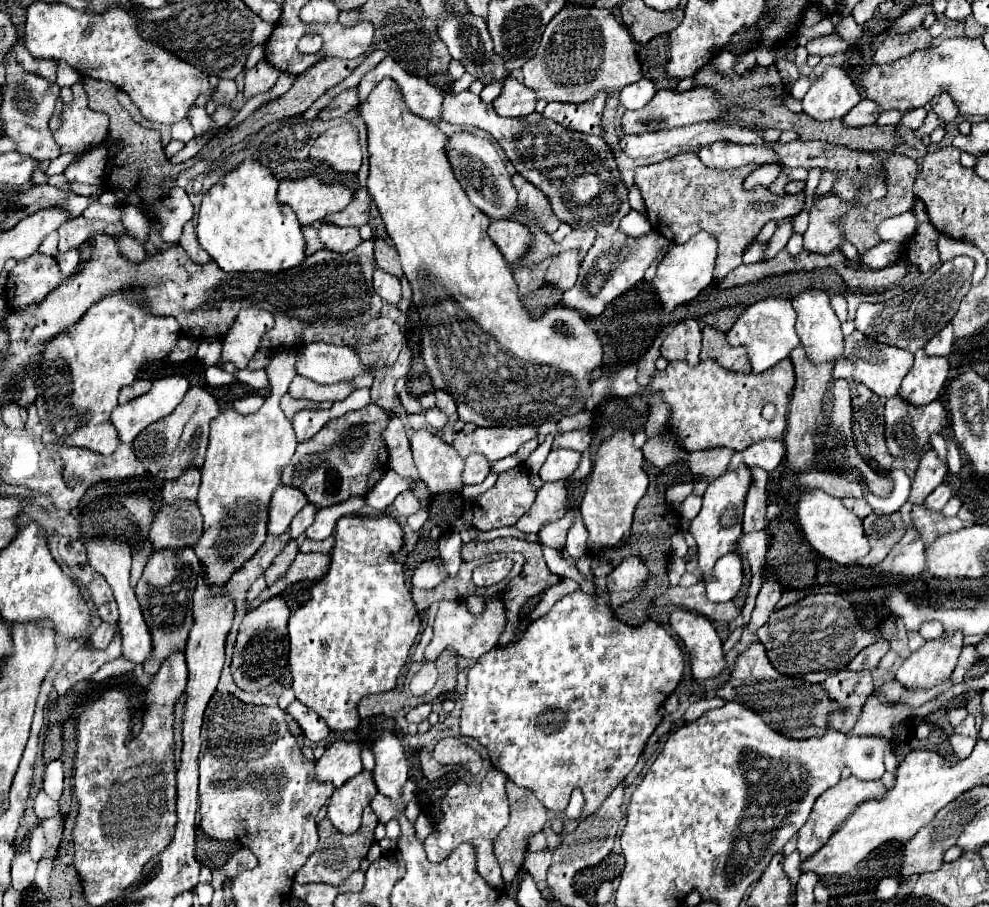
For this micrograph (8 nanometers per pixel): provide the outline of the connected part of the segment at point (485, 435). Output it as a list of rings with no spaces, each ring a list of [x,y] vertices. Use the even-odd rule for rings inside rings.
[[[517,426],[517,428],[477,428],[471,434],[457,432],[453,440],[453,448],[461,458],[467,458],[473,452],[483,454],[489,462],[497,462],[505,456],[517,452],[521,444],[537,436],[537,428],[533,426]]]

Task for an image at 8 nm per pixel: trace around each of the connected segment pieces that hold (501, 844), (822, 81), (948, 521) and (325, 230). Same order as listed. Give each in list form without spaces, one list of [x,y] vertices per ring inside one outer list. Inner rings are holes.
[[[507,780],[507,798],[509,798],[509,808],[511,808],[511,820],[509,824],[501,830],[501,834],[495,840],[495,856],[497,862],[501,864],[503,870],[503,884],[509,886],[513,882],[513,878],[517,876],[521,862],[523,862],[523,854],[527,850],[527,840],[531,838],[531,834],[537,834],[543,830],[545,822],[549,820],[547,816],[547,808],[535,798],[535,794],[527,788],[519,788],[517,784],[513,784],[511,780]]]
[[[829,66],[811,82],[803,98],[803,112],[815,120],[843,118],[861,100],[855,82],[837,66]]]
[[[913,504],[909,516],[913,526],[921,534],[925,548],[929,548],[937,540],[937,536],[957,532],[963,528],[963,522],[959,518],[945,518],[941,512],[931,512],[921,504]]]
[[[321,224],[319,240],[327,250],[333,252],[351,252],[361,244],[361,236],[357,228],[341,228],[335,224]]]

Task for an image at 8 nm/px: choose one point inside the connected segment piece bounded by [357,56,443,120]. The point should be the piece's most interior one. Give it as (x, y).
(421, 98)

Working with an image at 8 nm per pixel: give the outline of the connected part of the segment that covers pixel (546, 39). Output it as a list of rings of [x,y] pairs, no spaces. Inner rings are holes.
[[[567,4],[547,24],[537,54],[529,62],[525,62],[521,70],[525,76],[525,86],[533,88],[537,92],[537,98],[545,98],[547,102],[559,100],[559,102],[575,102],[575,104],[591,100],[597,90],[607,90],[607,92],[621,90],[623,86],[639,82],[643,78],[641,66],[635,56],[633,38],[627,34],[627,28],[615,20],[611,10],[583,8],[573,4]]]

